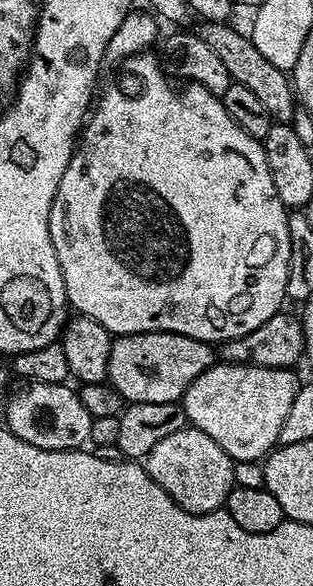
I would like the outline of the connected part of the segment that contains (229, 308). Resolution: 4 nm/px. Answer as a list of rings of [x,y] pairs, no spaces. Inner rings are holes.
[[[151,51],[139,52],[120,61],[113,71],[117,72],[113,74],[112,81],[104,88],[104,97],[95,101],[76,150],[66,166],[66,174],[62,174],[62,182],[58,182],[58,194],[54,194],[54,206],[50,210],[50,238],[58,254],[68,303],[79,315],[94,318],[94,322],[98,322],[98,326],[106,326],[113,337],[173,332],[206,340],[216,346],[249,334],[281,311],[280,303],[286,300],[284,291],[290,266],[290,212],[278,198],[278,190],[274,190],[263,143],[246,134],[246,130],[226,114],[223,99],[202,85],[188,82],[181,92],[175,92],[173,81],[166,75],[161,61],[156,61],[152,55]]]

